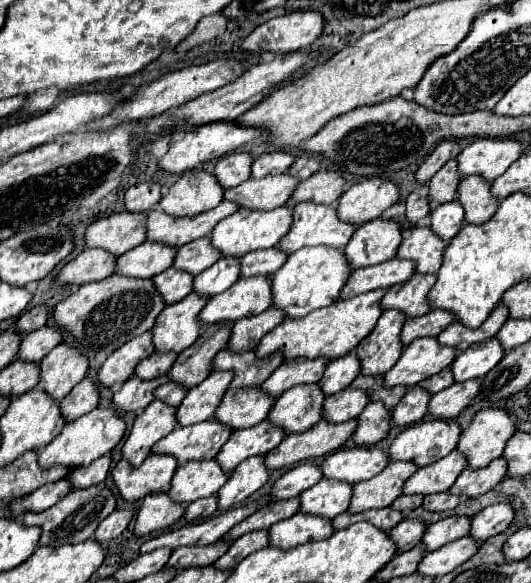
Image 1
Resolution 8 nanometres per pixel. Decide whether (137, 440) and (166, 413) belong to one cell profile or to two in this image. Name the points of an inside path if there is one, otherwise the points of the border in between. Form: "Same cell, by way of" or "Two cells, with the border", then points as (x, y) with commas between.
Same cell, by way of (152, 426)

